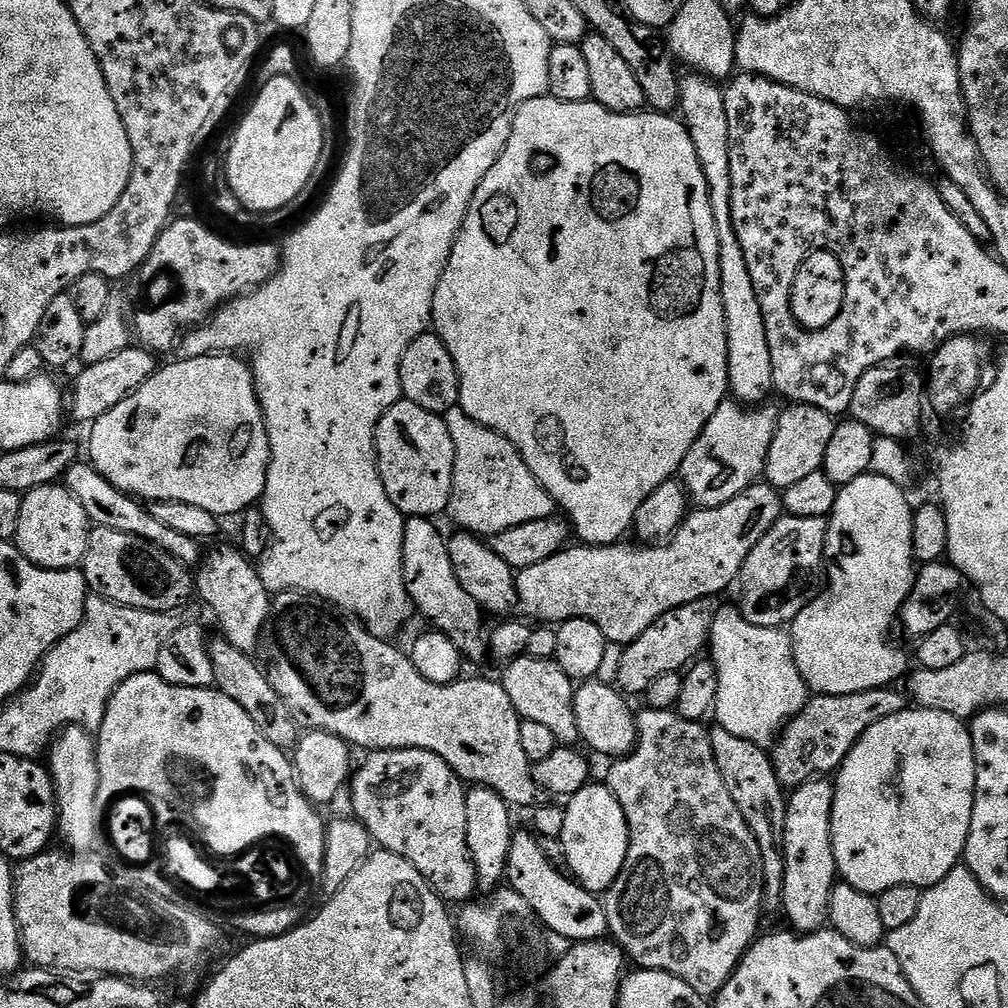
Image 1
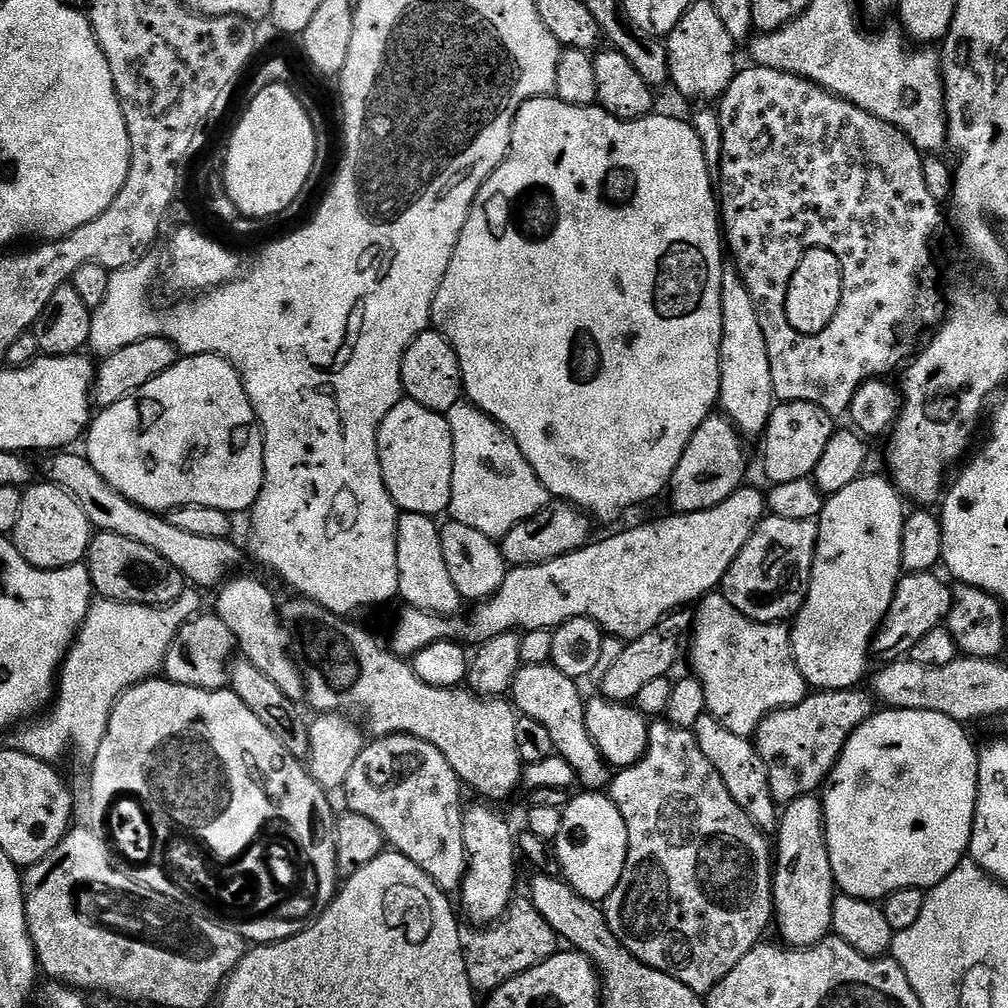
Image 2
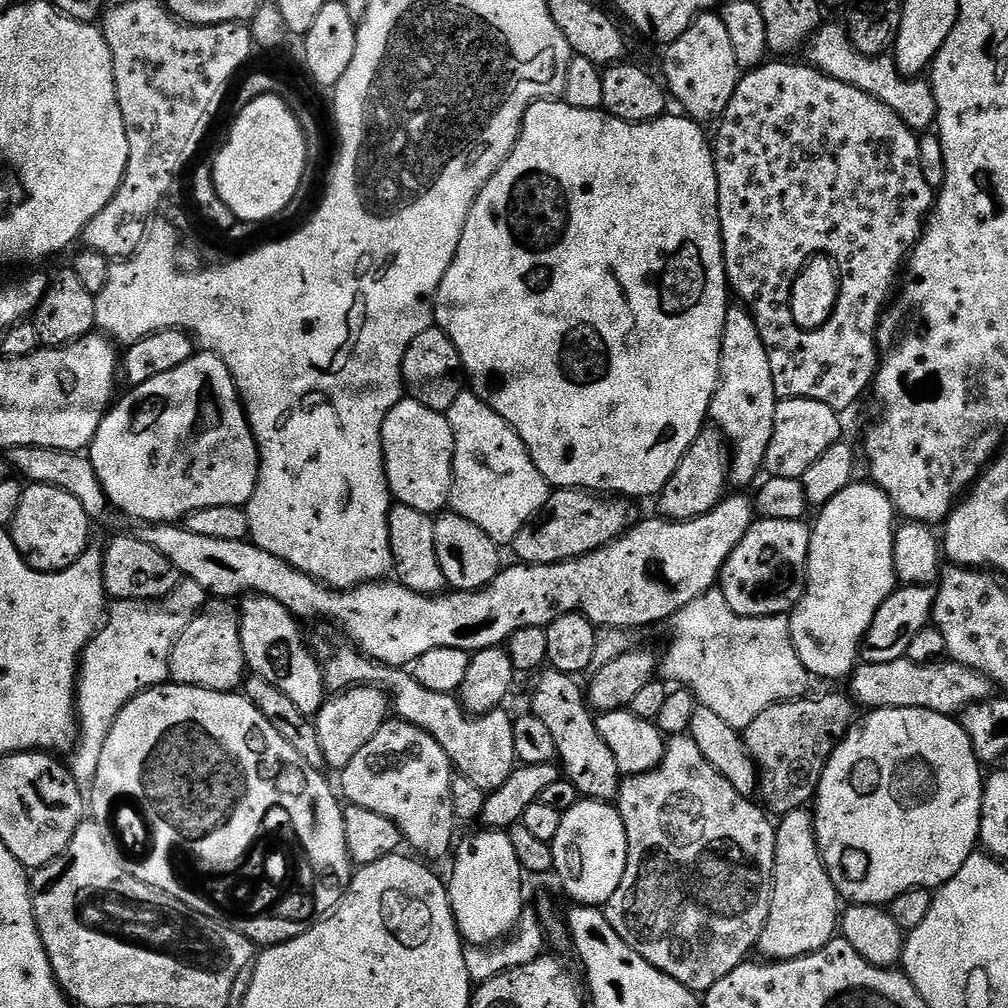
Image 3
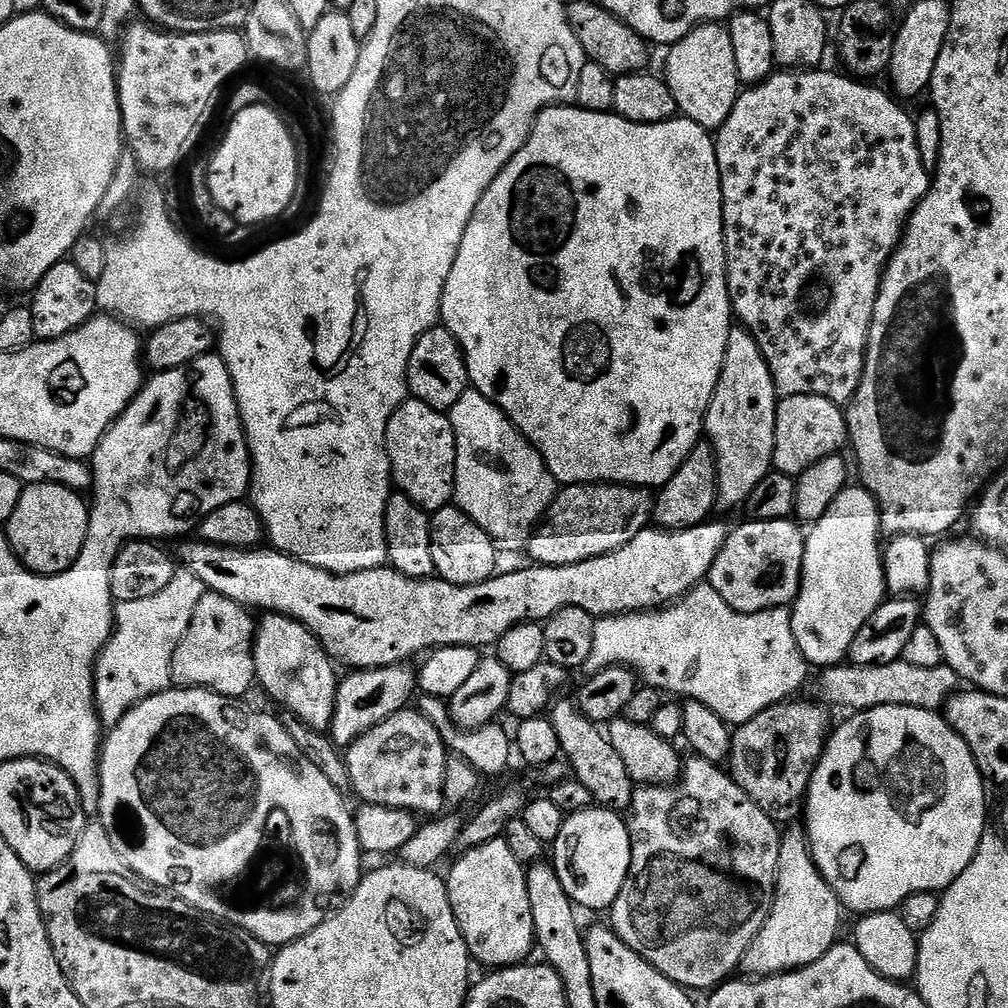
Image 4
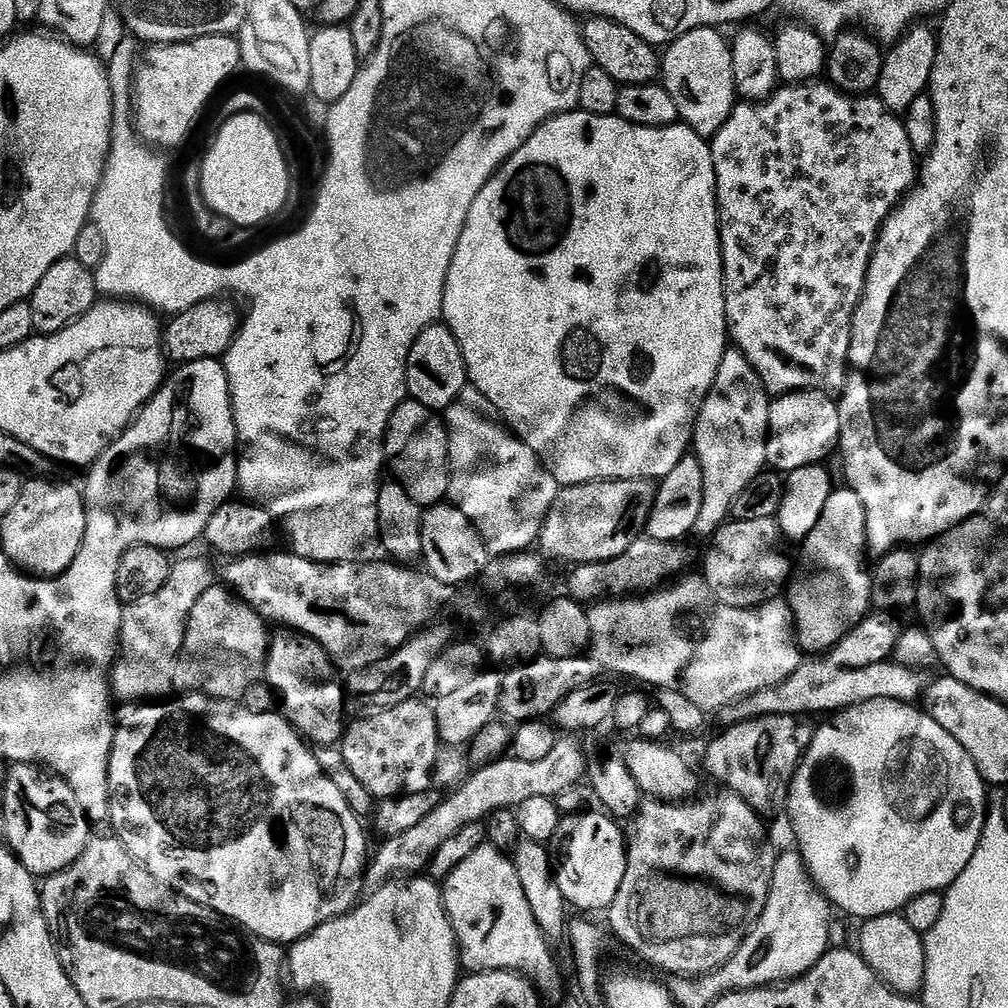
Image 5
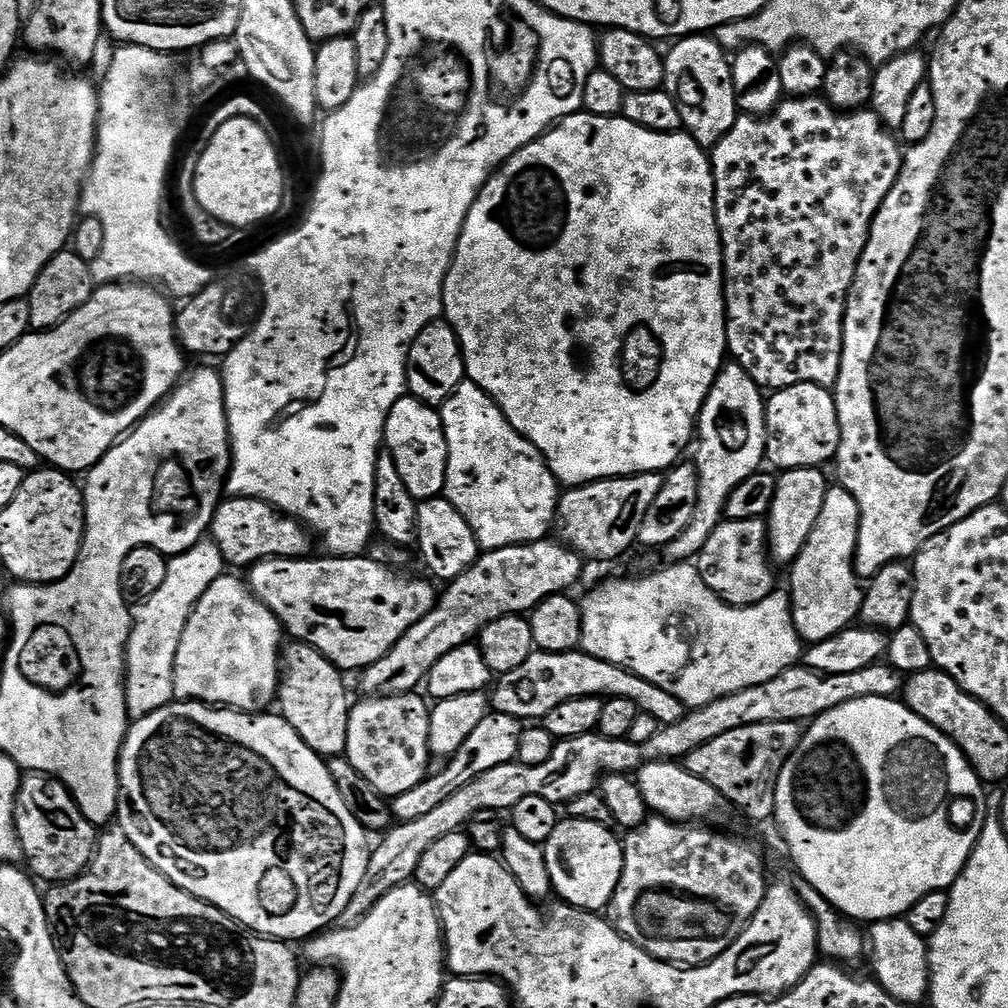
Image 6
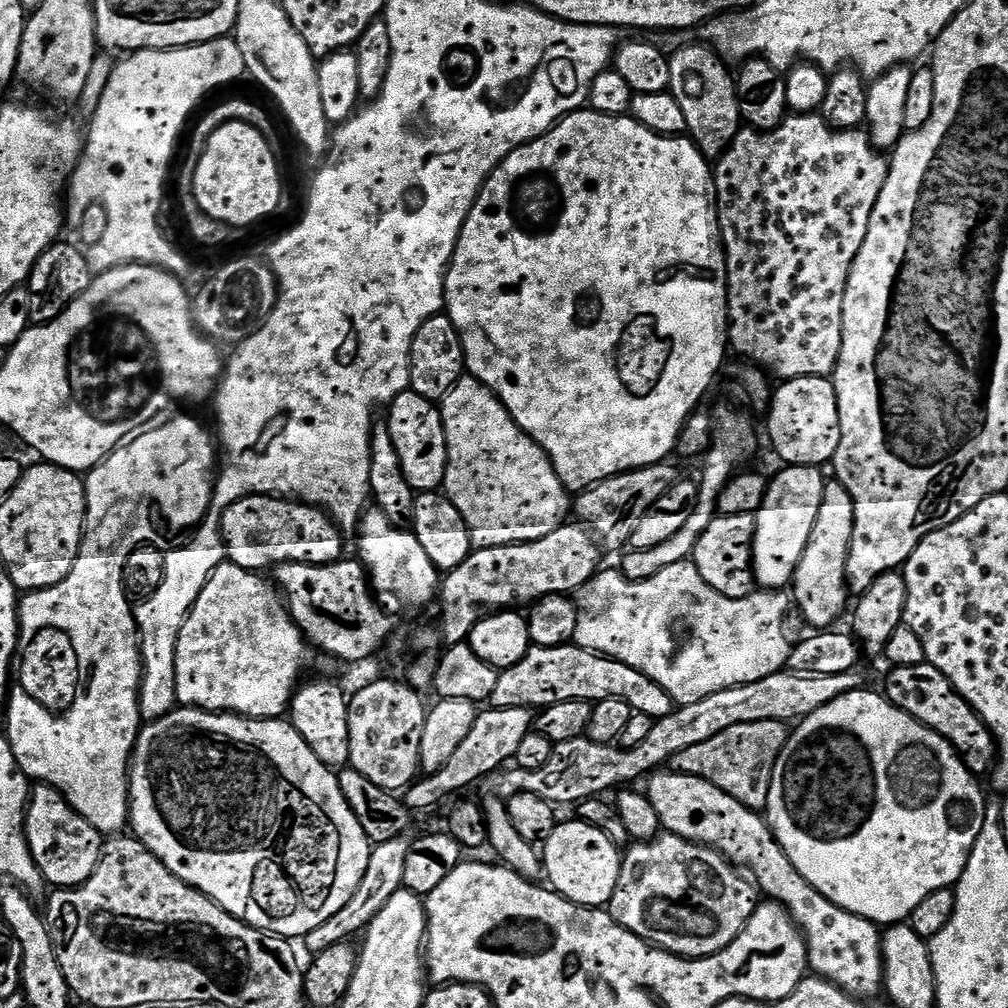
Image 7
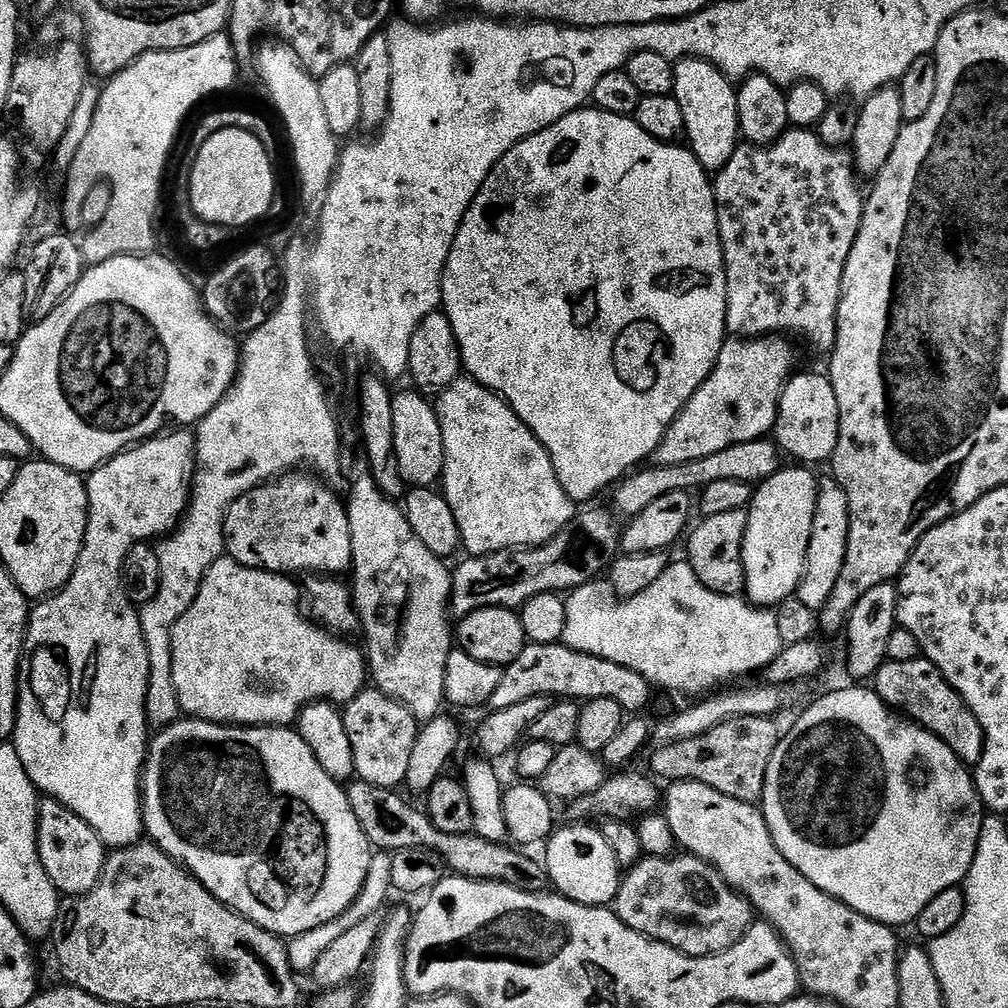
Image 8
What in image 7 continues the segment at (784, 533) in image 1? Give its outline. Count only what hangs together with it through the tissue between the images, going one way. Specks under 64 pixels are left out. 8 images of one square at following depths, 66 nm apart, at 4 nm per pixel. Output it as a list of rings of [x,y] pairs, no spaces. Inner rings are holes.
[[[730,514],[729,516],[716,515],[706,526],[702,538],[698,538],[698,546],[694,546],[690,557],[695,564],[698,574],[706,578],[718,594],[726,594],[726,598],[746,598],[757,587],[756,575],[752,571],[752,543],[756,534],[756,518],[753,514]]]

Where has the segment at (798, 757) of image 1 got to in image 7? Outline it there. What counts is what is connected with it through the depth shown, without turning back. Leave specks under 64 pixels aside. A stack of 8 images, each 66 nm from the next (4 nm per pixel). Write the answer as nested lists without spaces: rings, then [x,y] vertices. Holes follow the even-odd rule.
[[[782,720],[742,722],[738,726],[730,726],[730,730],[722,730],[722,734],[714,734],[714,738],[709,738],[699,746],[689,746],[680,754],[674,754],[670,768],[673,772],[702,778],[718,786],[718,790],[730,794],[730,798],[738,798],[742,806],[763,813],[768,807],[774,766],[789,735],[789,725]]]

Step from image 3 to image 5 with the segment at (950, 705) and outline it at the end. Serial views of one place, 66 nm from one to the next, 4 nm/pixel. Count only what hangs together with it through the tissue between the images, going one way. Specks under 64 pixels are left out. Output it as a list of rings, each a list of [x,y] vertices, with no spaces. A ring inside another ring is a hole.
[[[808,658],[800,663],[798,670],[786,682],[782,682],[776,688],[760,690],[758,694],[748,696],[745,700],[737,700],[730,707],[720,709],[718,719],[721,720],[721,725],[731,726],[753,720],[759,716],[804,716],[805,714],[812,714],[808,712],[835,714],[844,711],[845,708],[858,706],[862,702],[874,702],[875,700],[897,700],[903,704],[912,704],[923,697],[925,687],[925,673],[906,670],[906,666],[896,663],[893,659],[877,662],[875,666],[862,666],[862,670],[846,670],[842,666],[834,666],[827,658]]]

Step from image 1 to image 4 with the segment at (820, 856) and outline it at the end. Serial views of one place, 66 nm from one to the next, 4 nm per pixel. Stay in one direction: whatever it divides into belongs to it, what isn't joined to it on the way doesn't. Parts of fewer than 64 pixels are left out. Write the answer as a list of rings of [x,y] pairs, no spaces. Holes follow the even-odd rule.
[[[800,826],[789,827],[781,835],[776,897],[762,930],[758,930],[740,963],[740,968],[748,971],[745,973],[752,978],[776,976],[818,962],[818,958],[822,958],[839,937],[836,935],[840,932],[841,902],[814,862],[807,831],[796,827]]]

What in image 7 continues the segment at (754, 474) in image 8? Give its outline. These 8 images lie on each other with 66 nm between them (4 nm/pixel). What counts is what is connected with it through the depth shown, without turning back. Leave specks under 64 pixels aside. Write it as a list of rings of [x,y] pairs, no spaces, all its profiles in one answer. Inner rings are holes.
[[[672,462],[651,464],[645,468],[635,468],[633,472],[611,476],[575,497],[575,519],[587,526],[607,551],[609,548],[619,553],[629,547],[638,522],[642,522],[642,514],[646,514],[646,510],[650,510],[650,506],[654,506],[654,502],[658,502],[658,498],[662,498],[662,494],[666,494],[666,490],[673,488],[681,478],[682,472]]]

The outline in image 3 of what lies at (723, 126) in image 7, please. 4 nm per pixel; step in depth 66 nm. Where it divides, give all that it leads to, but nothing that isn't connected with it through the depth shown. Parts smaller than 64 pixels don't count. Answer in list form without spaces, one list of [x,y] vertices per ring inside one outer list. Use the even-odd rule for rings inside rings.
[[[715,11],[697,16],[696,21],[679,38],[663,49],[663,83],[671,99],[681,104],[683,111],[697,122],[715,121],[723,116],[734,90],[740,84],[742,69],[734,58],[734,46],[722,18]]]

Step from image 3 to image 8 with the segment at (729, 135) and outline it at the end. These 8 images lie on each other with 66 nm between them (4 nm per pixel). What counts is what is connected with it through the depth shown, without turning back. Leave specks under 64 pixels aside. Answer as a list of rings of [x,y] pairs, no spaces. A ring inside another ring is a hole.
[[[789,127],[788,131],[782,133],[778,139],[772,144],[750,144],[741,143],[734,150],[734,158],[730,158],[730,162],[726,162],[726,166],[721,168],[714,176],[714,191],[716,194],[716,213],[718,214],[718,230],[720,231],[720,241],[722,242],[722,250],[724,251],[724,269],[726,270],[726,282],[728,283],[728,330],[733,337],[736,338],[759,338],[769,334],[788,334],[784,332],[801,332],[818,351],[824,354],[831,353],[836,346],[836,315],[838,314],[838,306],[840,305],[840,295],[842,294],[842,278],[846,270],[846,262],[850,258],[850,250],[854,250],[854,242],[858,238],[858,230],[862,226],[862,218],[864,217],[864,202],[866,199],[865,189],[860,189],[860,184],[856,181],[858,177],[857,169],[854,167],[854,157],[851,151],[842,148],[828,148],[826,142],[822,142],[815,131],[807,128]]]

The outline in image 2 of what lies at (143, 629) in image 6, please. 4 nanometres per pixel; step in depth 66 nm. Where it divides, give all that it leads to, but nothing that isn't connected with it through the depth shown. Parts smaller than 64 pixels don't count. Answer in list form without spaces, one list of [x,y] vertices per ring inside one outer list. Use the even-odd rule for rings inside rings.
[[[185,590],[172,604],[150,606],[149,604],[123,604],[117,600],[93,599],[88,616],[80,628],[80,634],[72,643],[72,648],[64,657],[58,673],[58,687],[54,693],[54,703],[43,714],[37,715],[31,722],[24,722],[11,733],[11,747],[22,754],[30,754],[39,760],[55,761],[55,756],[64,756],[71,746],[84,762],[91,762],[102,746],[102,738],[110,726],[110,714],[117,700],[126,690],[143,680],[159,677],[164,670],[164,659],[176,637],[201,611],[200,596],[196,590]]]

